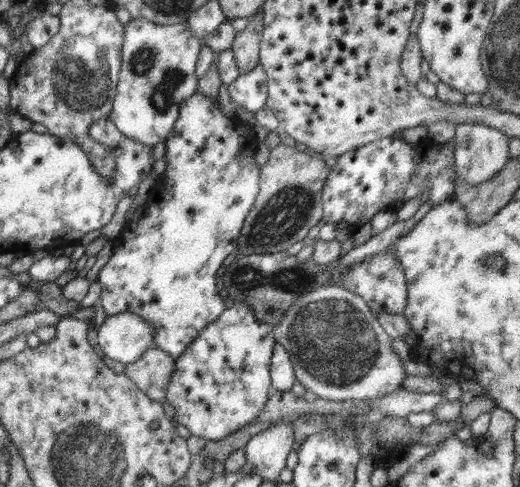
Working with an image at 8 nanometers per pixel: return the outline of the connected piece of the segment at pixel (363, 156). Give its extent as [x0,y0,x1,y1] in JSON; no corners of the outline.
[322,136,455,228]

